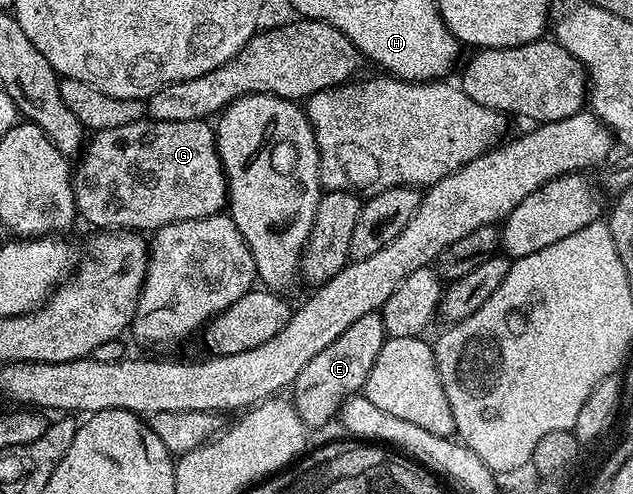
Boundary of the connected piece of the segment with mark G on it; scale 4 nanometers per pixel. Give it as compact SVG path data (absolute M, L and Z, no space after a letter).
M144 118L133 122L129 126L113 126L113 130L101 130L94 133L86 141L81 152L79 168L74 169L71 185L75 195L75 210L80 217L83 216L92 224L95 230L130 230L140 234L154 233L155 229L163 228L167 224L172 224L178 220L192 220L193 218L205 218L206 216L218 216L228 207L227 202L227 179L223 173L223 163L219 157L219 152L215 149L215 130L207 120L194 120L193 122L161 122Z

